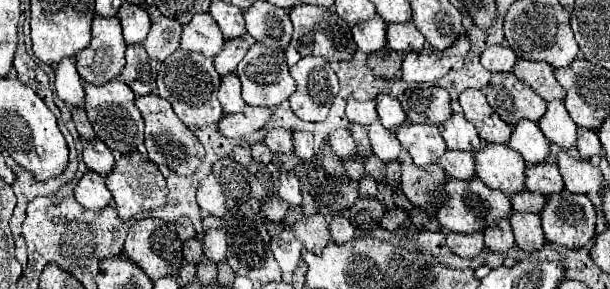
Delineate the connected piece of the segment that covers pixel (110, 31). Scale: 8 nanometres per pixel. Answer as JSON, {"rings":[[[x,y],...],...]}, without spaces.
{"rings":[[[95,16],[91,44],[75,56],[79,76],[95,86],[119,78],[125,68],[125,48],[119,20]]]}

